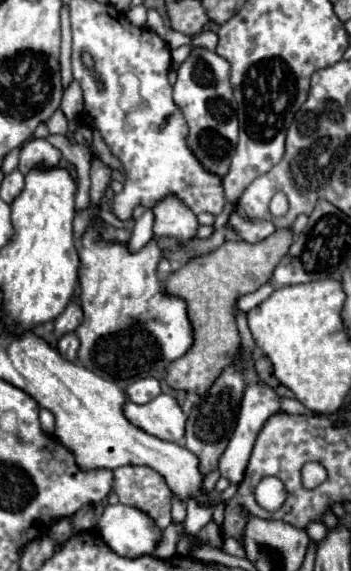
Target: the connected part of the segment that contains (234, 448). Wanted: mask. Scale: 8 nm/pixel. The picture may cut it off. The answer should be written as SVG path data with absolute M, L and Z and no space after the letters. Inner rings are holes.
M257 382L257 384L249 384L245 394L243 394L243 400L241 400L241 412L239 412L239 420L237 420L237 428L229 440L229 446L227 450L223 452L221 460L219 460L219 472L223 472L223 476L231 482L231 484L239 484L243 480L243 474L245 474L245 464L249 462L249 456L251 456L251 448L255 444L255 438L257 434L261 432L263 424L267 422L267 418L271 418L273 414L281 412L281 406L279 406L279 396L265 384Z

